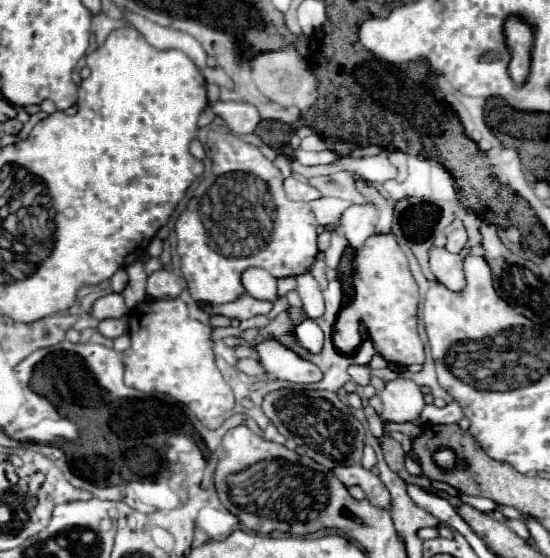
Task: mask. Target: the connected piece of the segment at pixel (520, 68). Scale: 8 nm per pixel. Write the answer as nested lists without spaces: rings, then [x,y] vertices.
[[[508,17],[504,23],[504,37],[506,37],[506,47],[510,51],[510,65],[508,73],[516,83],[524,83],[528,75],[528,65],[530,65],[530,51],[534,43],[534,33],[528,23],[522,23],[520,17]]]

